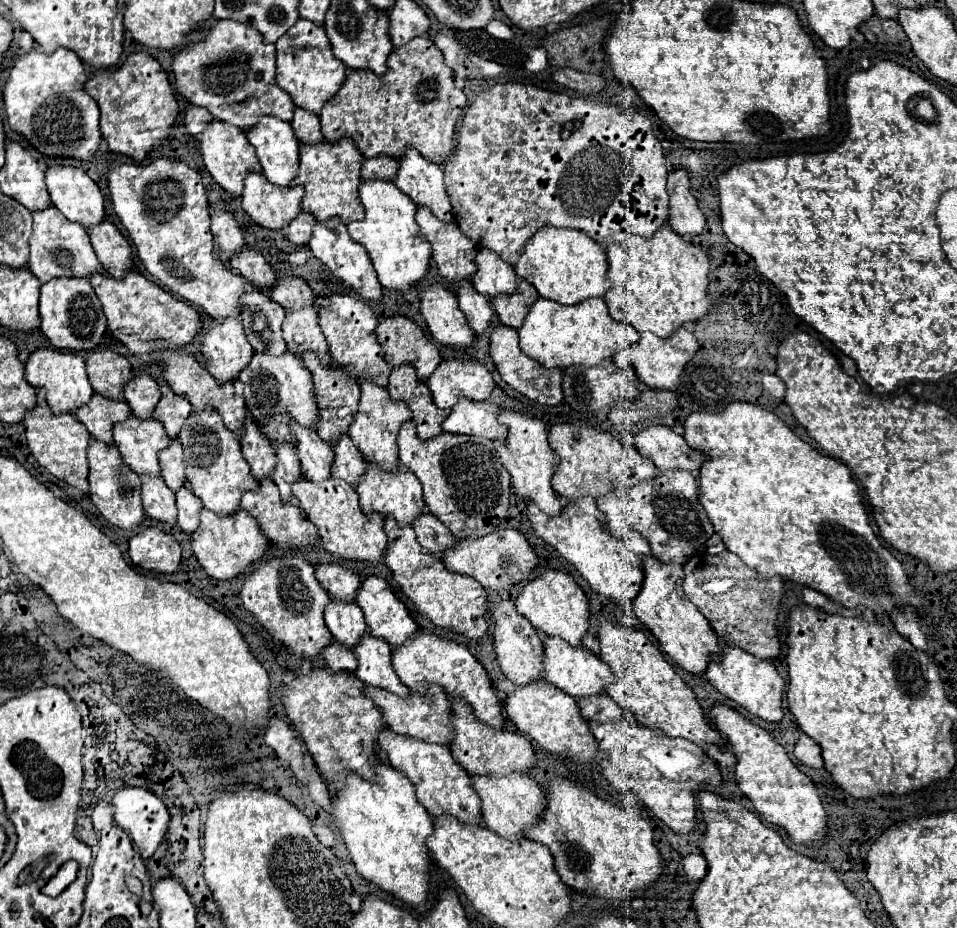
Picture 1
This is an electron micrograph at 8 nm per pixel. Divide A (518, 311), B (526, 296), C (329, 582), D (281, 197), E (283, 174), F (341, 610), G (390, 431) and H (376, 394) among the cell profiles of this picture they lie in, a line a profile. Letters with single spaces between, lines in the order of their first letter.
A B
C
D
E
F
G H

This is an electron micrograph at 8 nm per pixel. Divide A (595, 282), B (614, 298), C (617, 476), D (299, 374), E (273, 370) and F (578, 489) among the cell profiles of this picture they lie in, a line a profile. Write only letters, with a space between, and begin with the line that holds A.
A
B
C F
D E

